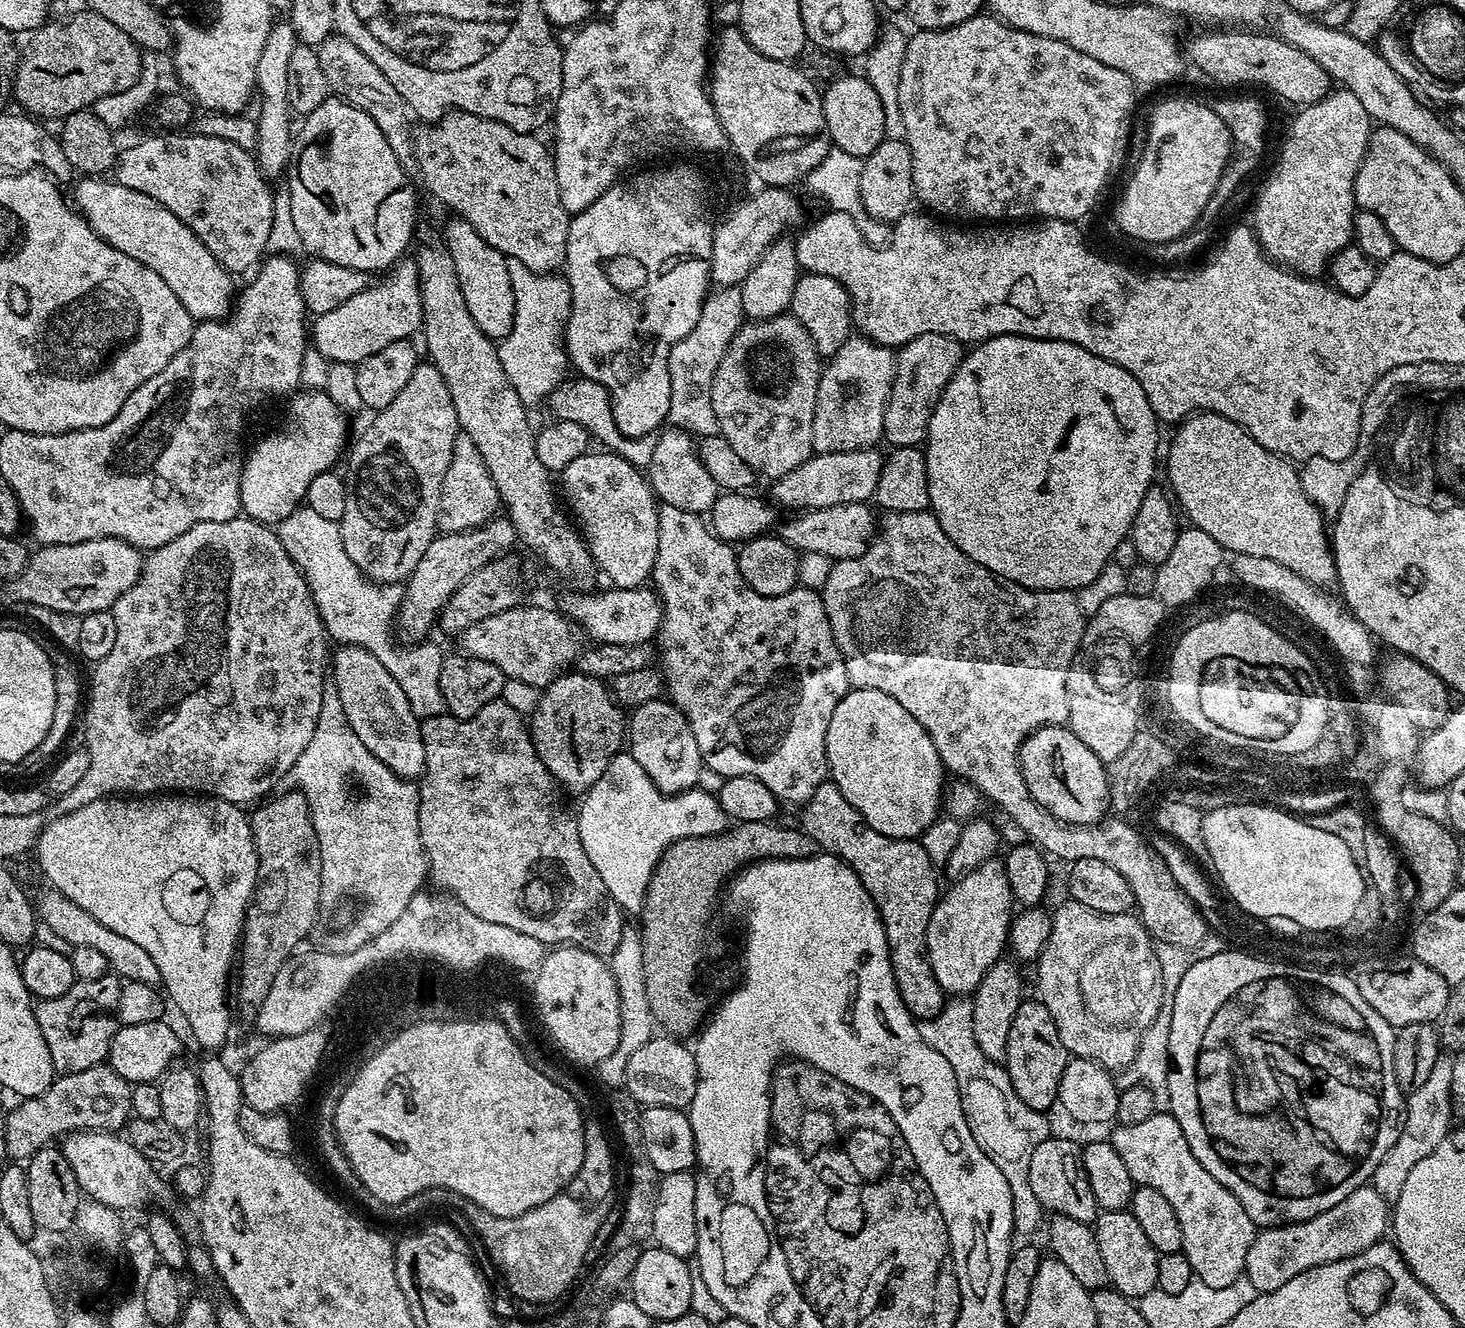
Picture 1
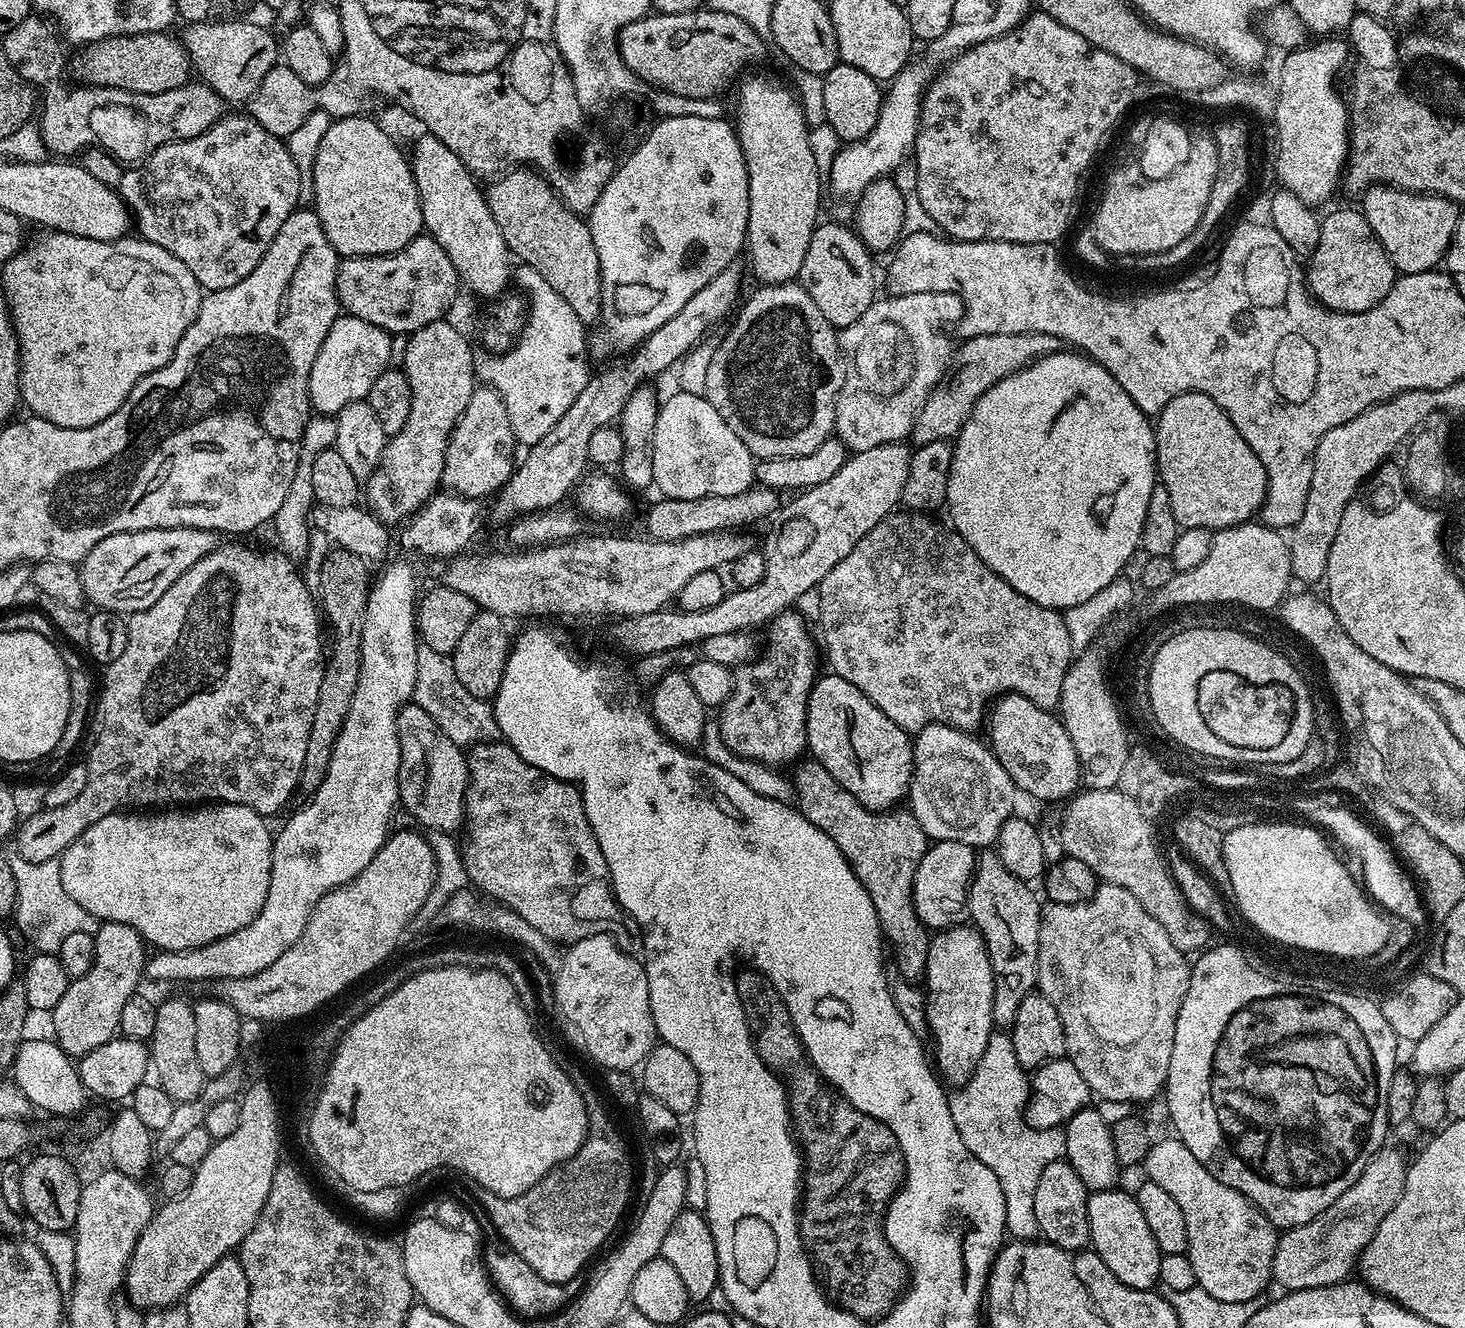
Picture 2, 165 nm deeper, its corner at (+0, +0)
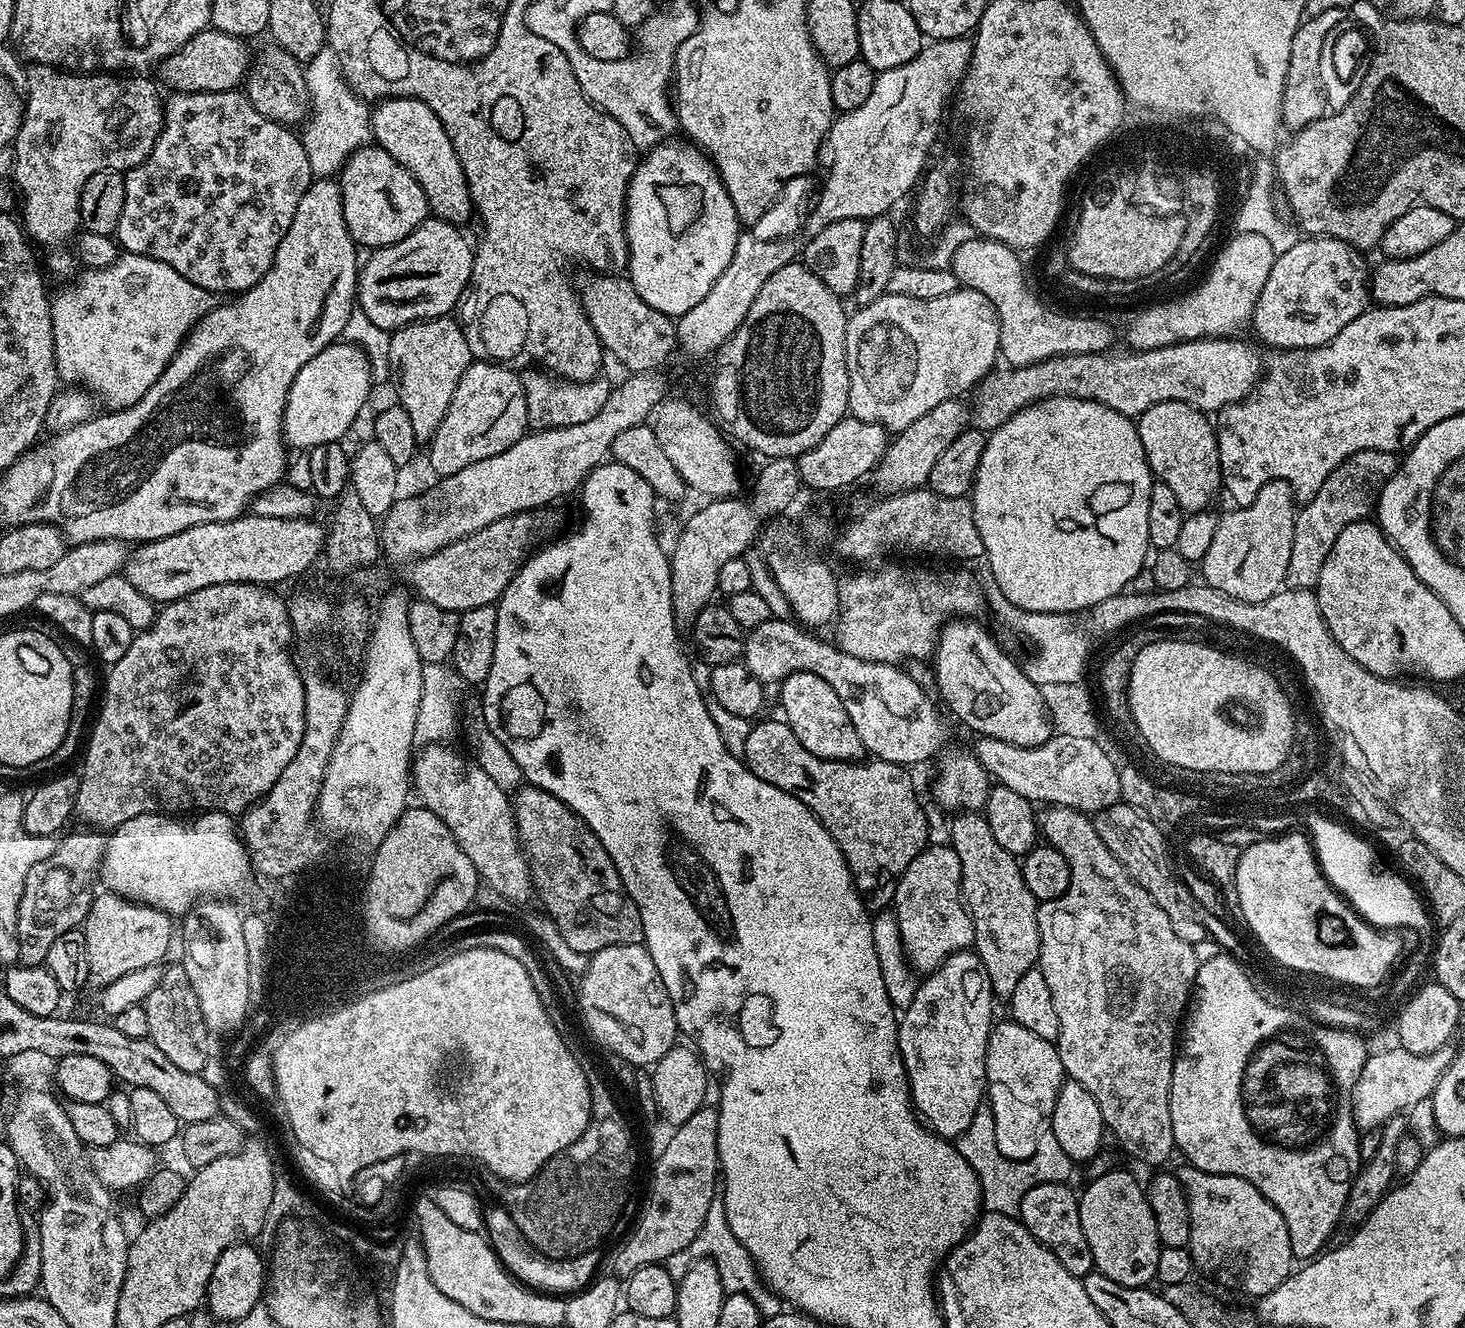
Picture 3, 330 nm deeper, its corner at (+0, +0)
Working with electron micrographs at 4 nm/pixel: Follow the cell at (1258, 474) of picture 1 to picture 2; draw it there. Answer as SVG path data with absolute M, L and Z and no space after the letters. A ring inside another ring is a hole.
M1187 392L1178 394L1155 417L1156 434L1156 471L1159 483L1166 486L1166 494L1170 494L1170 506L1174 509L1174 518L1181 529L1206 528L1219 530L1247 524L1252 516L1264 506L1264 495L1268 493L1268 479L1262 462L1258 462L1258 454L1246 446L1246 438L1238 434L1234 422L1214 402L1214 398L1206 398L1206 394Z

